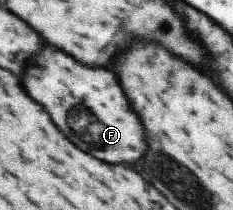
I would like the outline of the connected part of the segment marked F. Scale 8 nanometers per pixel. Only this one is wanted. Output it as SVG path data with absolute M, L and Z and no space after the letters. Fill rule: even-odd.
M44 48L34 56L34 64L26 68L22 78L26 94L38 102L54 122L54 126L82 152L106 162L136 162L146 152L144 130L132 112L118 80L104 68L84 68L70 56L54 48ZM68 108L68 110L60 110Z

